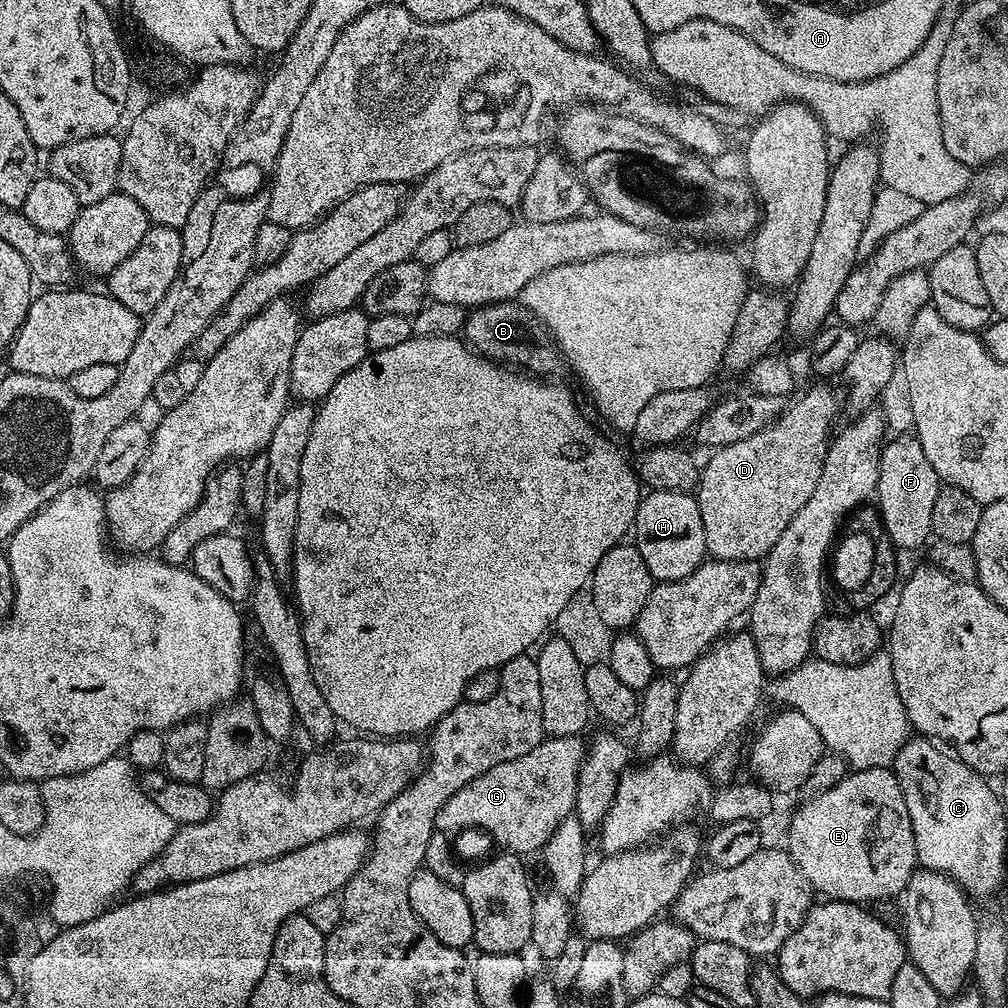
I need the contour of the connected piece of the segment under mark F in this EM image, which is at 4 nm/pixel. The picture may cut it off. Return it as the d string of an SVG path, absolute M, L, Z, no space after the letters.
M896 434L881 447L878 463L880 477L876 483L874 500L878 505L887 539L900 550L920 548L924 543L927 545L932 536L934 498L938 498L942 481L934 466L930 466L926 450L922 450L915 435Z

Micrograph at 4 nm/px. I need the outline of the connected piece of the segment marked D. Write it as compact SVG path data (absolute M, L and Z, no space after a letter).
M816 384L813 388L806 389L793 404L789 403L784 411L780 413L779 418L770 426L758 430L758 434L750 434L750 438L742 438L742 442L734 442L725 448L717 448L709 455L713 456L705 464L702 464L700 468L700 483L694 493L698 502L698 510L702 514L702 530L706 538L706 552L709 557L718 560L759 561L761 558L767 556L770 549L774 546L774 542L778 542L778 538L782 538L782 530L786 530L786 526L790 526L794 514L798 514L798 510L802 510L802 506L806 506L810 494L814 494L814 486L818 486L818 478L822 478L822 462L826 458L829 440L834 432L832 423L835 422L840 408L842 412L841 397L839 400L826 385Z

